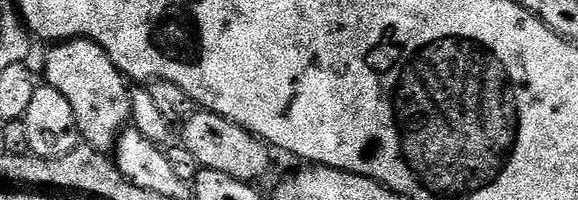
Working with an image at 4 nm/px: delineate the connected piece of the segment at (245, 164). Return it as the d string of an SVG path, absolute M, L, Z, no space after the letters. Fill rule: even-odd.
M201 109L199 112L192 113L182 123L182 129L184 129L183 146L190 148L190 152L194 152L203 169L226 172L226 176L255 183L256 178L263 176L264 166L272 162L273 151L261 139L238 124L213 114L210 110Z

